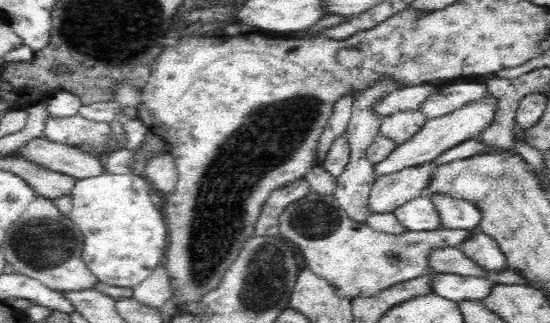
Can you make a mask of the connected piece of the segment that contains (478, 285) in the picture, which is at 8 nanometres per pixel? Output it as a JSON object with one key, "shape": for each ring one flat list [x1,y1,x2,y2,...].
{"shape":[[438,272,431,281,433,292,447,300,458,303,461,300,475,300,483,302,492,294,497,284,485,278,456,275]]}

